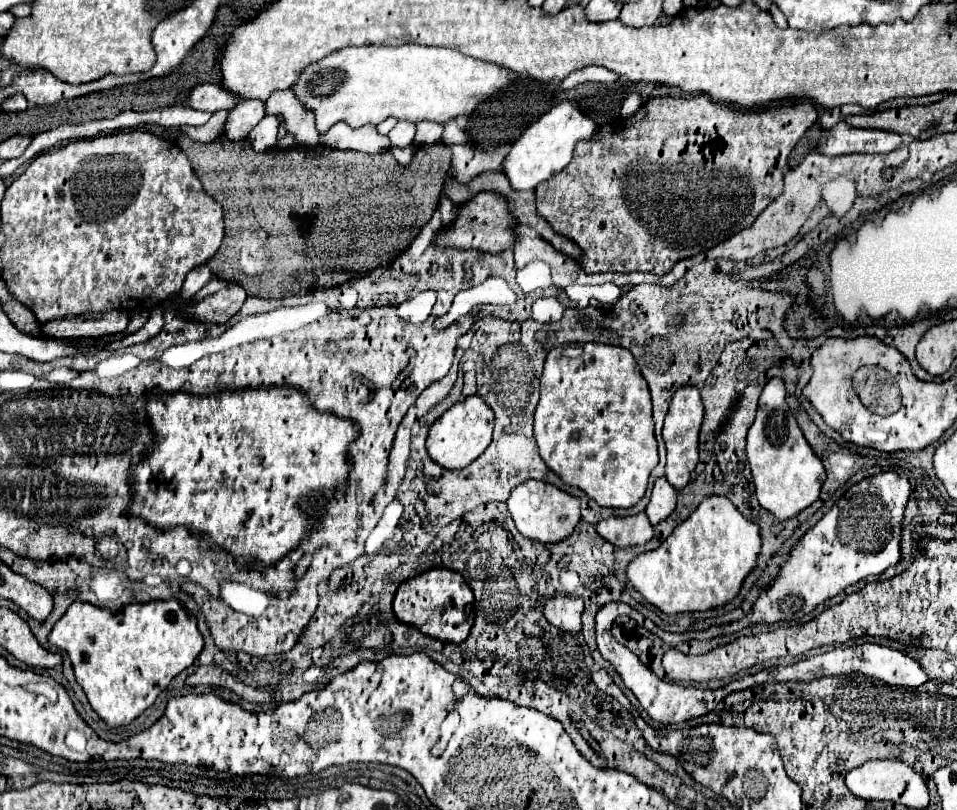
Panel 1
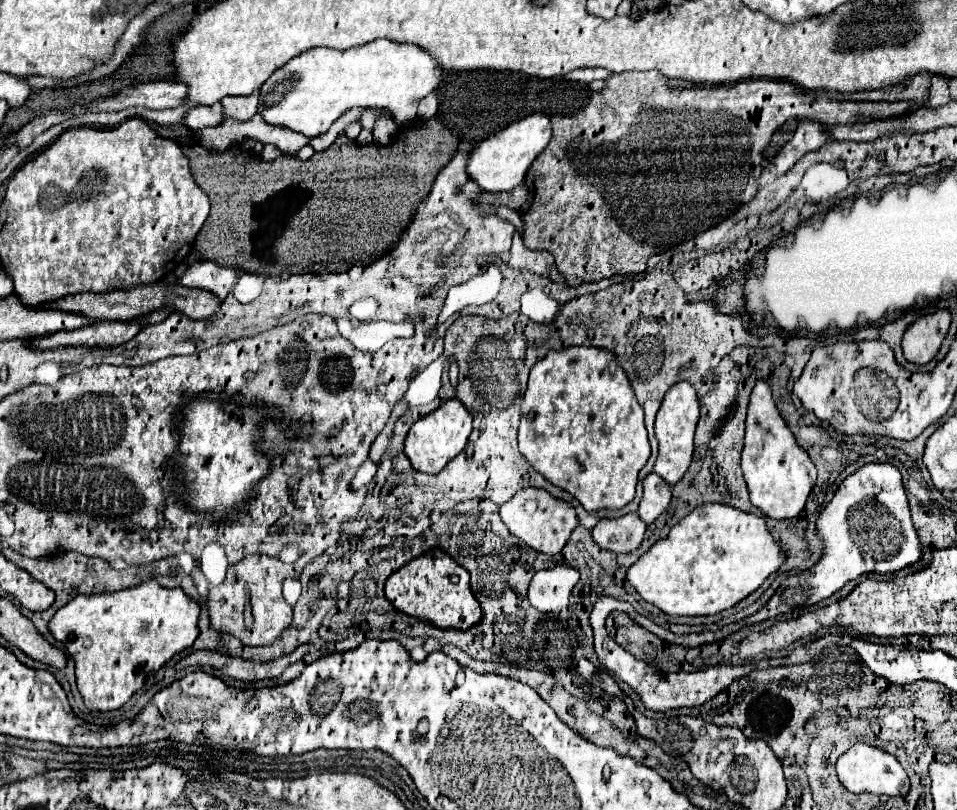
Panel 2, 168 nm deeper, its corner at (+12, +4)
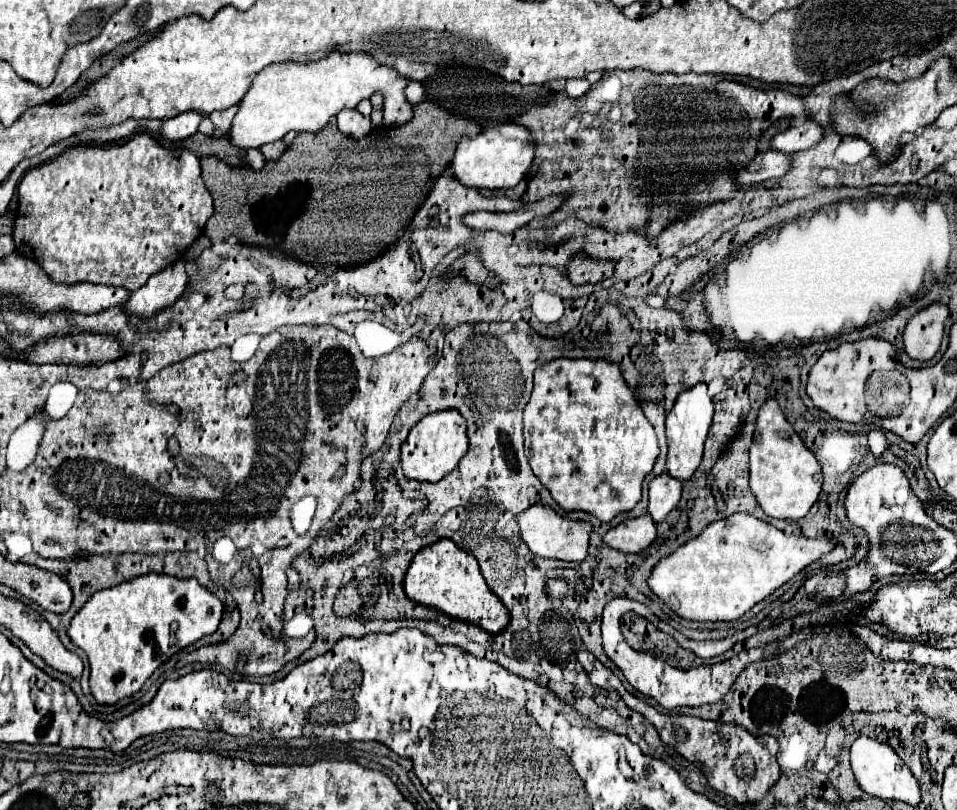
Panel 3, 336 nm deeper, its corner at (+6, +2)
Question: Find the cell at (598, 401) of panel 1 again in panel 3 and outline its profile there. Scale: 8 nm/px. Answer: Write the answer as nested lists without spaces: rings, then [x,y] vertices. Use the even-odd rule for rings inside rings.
[[[558,358],[536,368],[534,388],[524,408],[524,446],[534,474],[562,510],[588,512],[602,522],[610,522],[640,502],[642,480],[658,458],[658,440],[652,424],[634,400],[620,368],[606,360]]]

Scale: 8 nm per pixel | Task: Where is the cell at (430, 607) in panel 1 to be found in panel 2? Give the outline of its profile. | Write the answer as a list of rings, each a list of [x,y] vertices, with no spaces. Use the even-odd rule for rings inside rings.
[[[434,548],[434,550],[426,552],[424,556],[408,562],[400,570],[396,570],[386,580],[384,592],[386,592],[388,602],[396,610],[400,610],[416,620],[430,622],[432,626],[442,628],[442,630],[448,630],[448,628],[468,630],[472,624],[480,622],[480,618],[482,618],[482,610],[476,604],[472,590],[468,586],[468,572],[464,568],[460,568],[440,548]]]

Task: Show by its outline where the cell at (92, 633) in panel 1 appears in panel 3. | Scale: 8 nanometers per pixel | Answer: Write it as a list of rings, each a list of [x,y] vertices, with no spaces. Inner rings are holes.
[[[142,574],[130,582],[122,582],[106,592],[96,592],[84,608],[72,618],[68,628],[70,640],[82,648],[90,660],[90,690],[98,704],[116,704],[122,698],[130,698],[142,688],[148,676],[166,662],[172,654],[180,652],[188,644],[200,640],[202,636],[214,634],[224,612],[224,602],[216,598],[208,588],[200,586],[198,580],[186,578],[178,580],[166,574]]]

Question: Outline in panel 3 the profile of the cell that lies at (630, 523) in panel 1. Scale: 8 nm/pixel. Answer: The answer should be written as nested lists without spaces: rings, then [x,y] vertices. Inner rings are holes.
[[[650,514],[640,518],[628,518],[604,534],[604,542],[610,548],[626,554],[642,552],[652,544],[654,538],[656,538],[656,522],[650,518]]]

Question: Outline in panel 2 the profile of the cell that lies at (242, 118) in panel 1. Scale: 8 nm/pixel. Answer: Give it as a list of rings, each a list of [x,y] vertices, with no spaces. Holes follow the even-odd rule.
[[[218,102],[212,106],[194,106],[186,114],[184,126],[188,126],[190,130],[204,130],[210,126],[220,126],[224,120],[226,120],[226,116],[224,116],[224,110]]]

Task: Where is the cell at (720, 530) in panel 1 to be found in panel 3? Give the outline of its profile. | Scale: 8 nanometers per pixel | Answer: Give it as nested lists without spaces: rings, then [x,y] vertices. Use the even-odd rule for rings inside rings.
[[[732,514],[730,518],[712,522],[700,536],[688,540],[674,554],[662,558],[656,564],[656,568],[652,570],[652,576],[648,578],[648,586],[680,618],[712,620],[712,622],[714,620],[724,620],[724,622],[736,620],[744,612],[748,612],[752,606],[756,606],[758,602],[768,598],[784,582],[794,578],[800,570],[804,570],[812,562],[820,560],[820,556],[828,554],[836,544],[838,544],[838,540],[824,538],[824,536],[820,536],[820,538],[786,536],[782,530],[778,530],[772,524],[766,524],[750,514]]]

